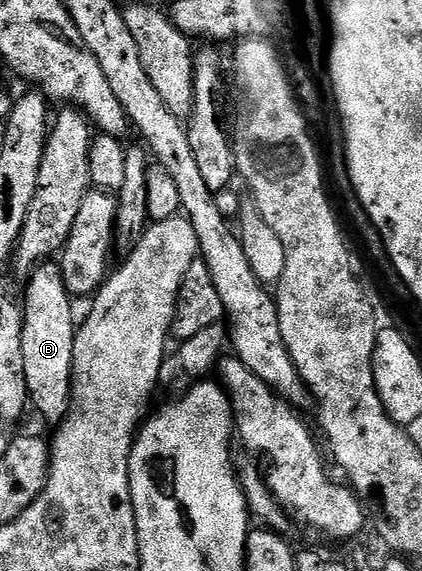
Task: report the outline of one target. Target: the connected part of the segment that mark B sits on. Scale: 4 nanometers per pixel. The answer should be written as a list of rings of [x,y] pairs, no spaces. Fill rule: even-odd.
[[[44,262],[26,277],[27,289],[21,292],[23,306],[23,333],[21,334],[21,358],[25,362],[25,382],[27,395],[32,409],[36,408],[47,420],[58,422],[67,417],[71,405],[71,367],[73,366],[73,342],[77,327],[77,316],[71,309],[73,297],[67,291],[65,278],[58,263]]]

